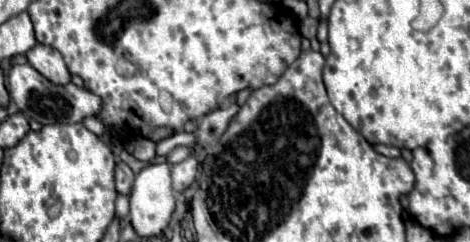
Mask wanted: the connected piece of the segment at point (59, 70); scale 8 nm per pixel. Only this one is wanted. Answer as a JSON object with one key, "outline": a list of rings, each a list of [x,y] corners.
{"outline":[[[37,44],[33,50],[27,52],[27,60],[29,64],[33,64],[33,68],[37,68],[37,72],[41,72],[49,82],[57,84],[57,86],[65,86],[71,82],[71,72],[67,70],[63,56],[49,46]]]}

